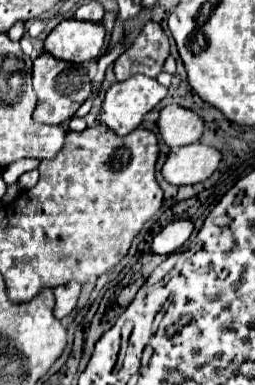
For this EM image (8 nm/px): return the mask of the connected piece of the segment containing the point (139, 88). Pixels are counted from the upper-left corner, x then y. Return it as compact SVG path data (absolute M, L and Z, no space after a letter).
M133 75L107 91L101 107L101 123L117 135L129 135L165 95L167 89L155 79Z

